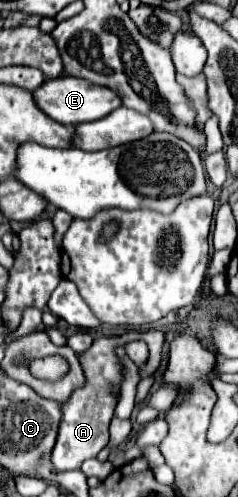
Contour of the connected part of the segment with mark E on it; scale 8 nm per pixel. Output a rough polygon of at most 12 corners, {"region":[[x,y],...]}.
{"region":[[78,77],[46,79],[34,103],[64,125],[98,121],[122,105]]}

